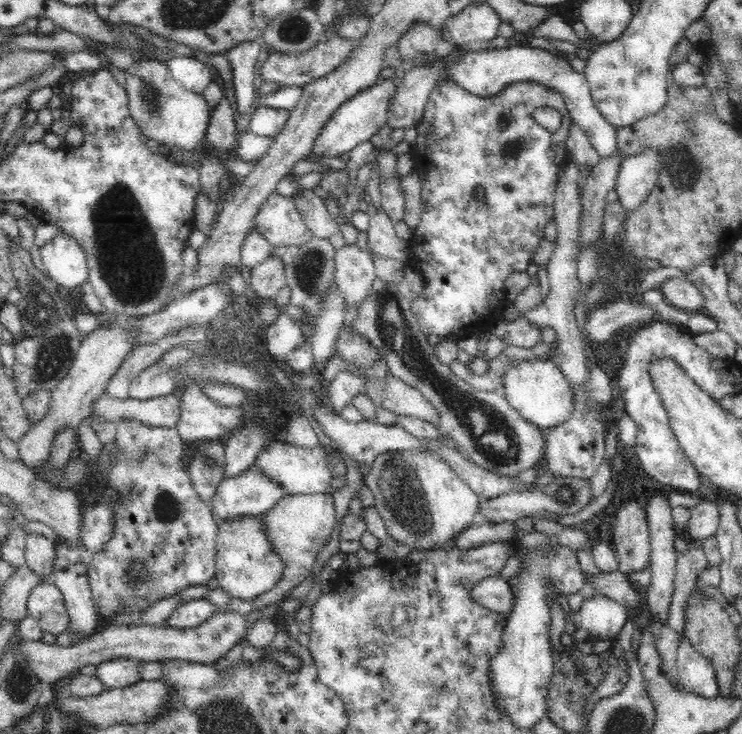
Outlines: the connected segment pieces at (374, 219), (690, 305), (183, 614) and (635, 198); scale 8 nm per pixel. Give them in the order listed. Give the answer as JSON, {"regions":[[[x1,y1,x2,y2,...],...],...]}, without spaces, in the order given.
{"regions":[[[378,210,369,220,368,248,370,254,394,259,407,265,411,249,408,240,400,240,396,235,394,223,384,210]],[[670,278,660,284,660,292,670,304,686,312,701,312,704,296,685,278]],[[204,597,190,600,174,608,165,624,178,629,194,628,208,620,218,609,212,601]],[[650,147,638,154,623,157,615,190,618,202,624,210,630,213,645,202,656,186,660,170,663,170,662,157]]]}

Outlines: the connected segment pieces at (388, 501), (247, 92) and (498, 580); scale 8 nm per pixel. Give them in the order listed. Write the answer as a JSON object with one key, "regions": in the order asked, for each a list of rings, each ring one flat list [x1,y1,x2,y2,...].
{"regions":[[[428,449,376,456,370,472,364,476,364,482,374,495,374,506,388,534,416,551,448,549,454,537,476,522,482,500,442,457]],[[262,37,246,40,226,52,232,69,237,110,240,114,252,112,254,103,259,103,257,88,254,87,254,67,262,48,261,43]],[[499,575,480,580,471,590,471,597,484,608,503,615,510,614,515,603,508,581]]]}

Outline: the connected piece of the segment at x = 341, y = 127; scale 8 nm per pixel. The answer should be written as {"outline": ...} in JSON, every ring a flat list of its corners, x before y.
{"outline":[[383,79,380,84,374,83,343,102,330,117,330,120,322,127,308,155,337,158,344,152,352,150,360,142,370,140,380,128,386,125,390,100,392,100,392,96,396,92,396,85,394,84,395,80,393,79]]}

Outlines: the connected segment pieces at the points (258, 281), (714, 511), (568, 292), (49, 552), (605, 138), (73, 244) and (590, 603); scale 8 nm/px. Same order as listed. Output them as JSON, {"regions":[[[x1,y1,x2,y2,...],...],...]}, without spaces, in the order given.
{"regions":[[[269,255,265,262,260,262,252,268,251,293,255,298,276,298,278,292,286,285,286,266,276,256]],[[702,500,691,509,688,524,683,531,689,541,704,540,709,536,714,536,720,522,720,513,715,502,713,500]],[[568,159,568,162,561,165,560,172,557,174,553,216,558,232,555,239,556,246,553,246,553,252,547,265,549,286,551,288,548,291,547,297,543,299,542,304,522,314,522,316,534,324,538,324,540,327,547,326,556,331,553,354,550,357,566,375,573,388,586,388,586,374,588,374,588,364,590,363,586,362,586,354,584,352,586,352,587,348,579,333,576,319,574,319,574,316,576,316,574,313,574,303,576,302,576,294,578,294,580,284,577,276,577,261,581,254,579,241,583,214,580,194,581,186,578,183,580,180,582,178,580,178,578,163]],[[30,533,26,537,24,552,25,564,40,576,42,582,51,582,53,579,55,543,44,536]],[[520,45,507,46,499,50,476,46,470,49,470,52,466,52,462,58,454,60,450,66,444,66,442,78,450,79,470,94,482,98,494,96,508,84,514,84,514,82,539,82,562,94,572,122,584,130,600,158,611,157,619,151,616,138,617,128,608,123,608,119,604,118,604,115,594,104,585,73,577,72,570,65,570,58,564,59,559,53,552,54,552,52,540,48]],[[61,232,58,233,54,240,40,248,41,260,46,266,49,277,57,283,65,294,68,290,78,292,80,286,89,280,86,255,84,254,80,244,72,236,67,236]],[[587,594,576,618,596,640,615,640,621,631,628,610,607,596]]]}

